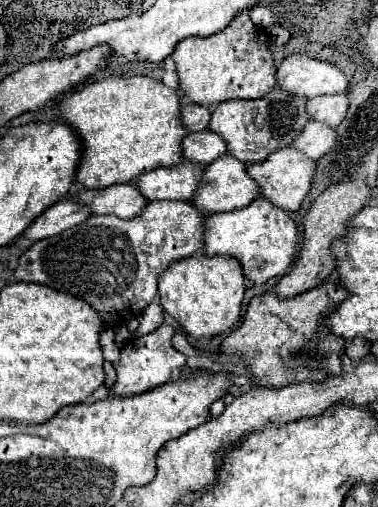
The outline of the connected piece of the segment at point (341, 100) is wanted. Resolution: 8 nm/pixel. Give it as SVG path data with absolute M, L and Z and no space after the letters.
M336 94L336 96L322 96L312 98L306 102L306 112L310 120L318 120L330 128L336 128L348 110L348 96Z

